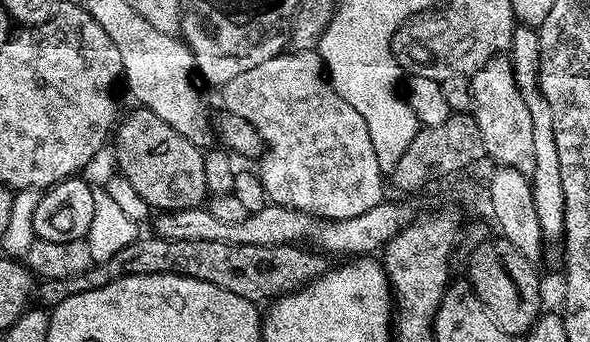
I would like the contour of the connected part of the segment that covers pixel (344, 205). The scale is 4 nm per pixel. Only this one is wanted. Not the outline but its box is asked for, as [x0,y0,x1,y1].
[221,50,384,221]

